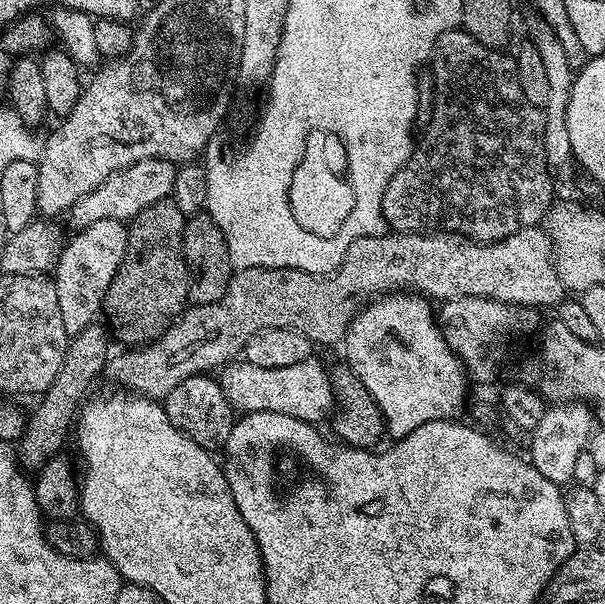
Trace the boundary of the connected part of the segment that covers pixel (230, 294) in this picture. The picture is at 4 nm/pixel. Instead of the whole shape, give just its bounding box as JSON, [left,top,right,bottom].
[107,226,567,402]

